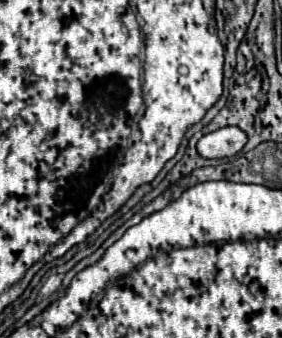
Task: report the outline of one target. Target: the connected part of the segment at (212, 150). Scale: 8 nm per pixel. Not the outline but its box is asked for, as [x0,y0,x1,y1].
[196,127,246,159]

